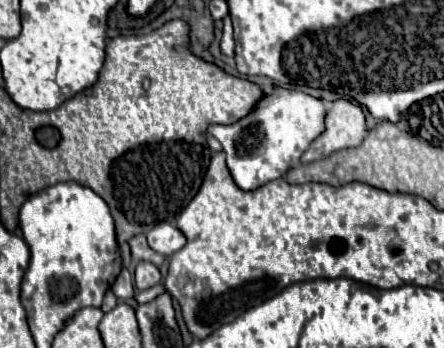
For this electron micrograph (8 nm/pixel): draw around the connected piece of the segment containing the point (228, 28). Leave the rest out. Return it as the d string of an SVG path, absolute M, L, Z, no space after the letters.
M230 17L224 19L224 33L222 33L222 41L220 41L220 51L228 57L234 55L234 35L232 35L232 23Z

